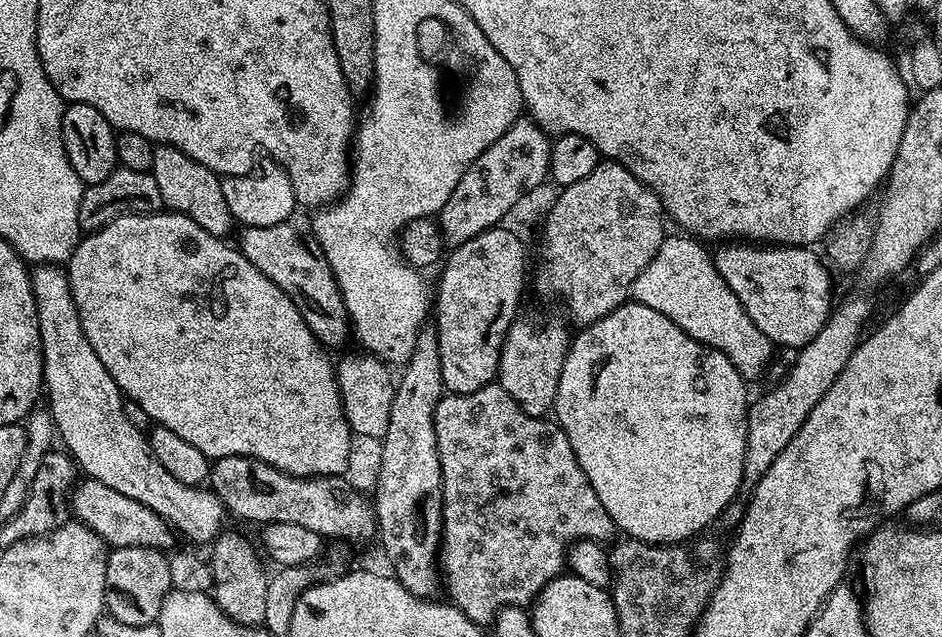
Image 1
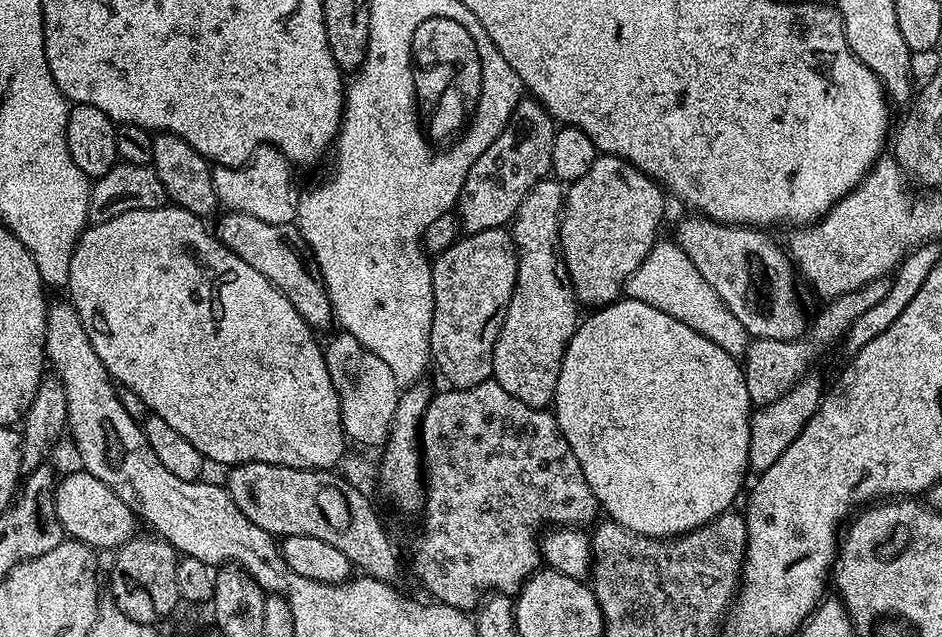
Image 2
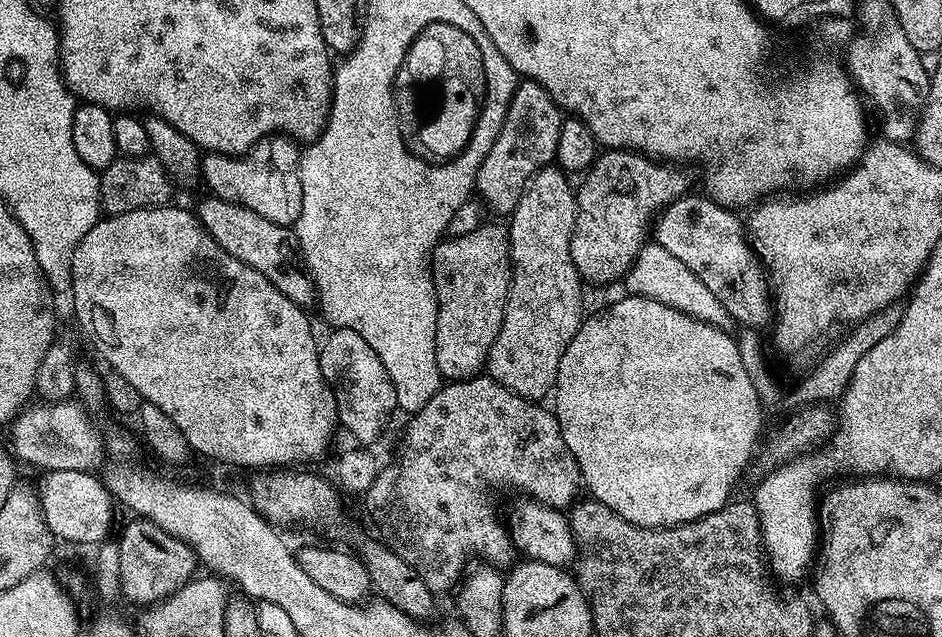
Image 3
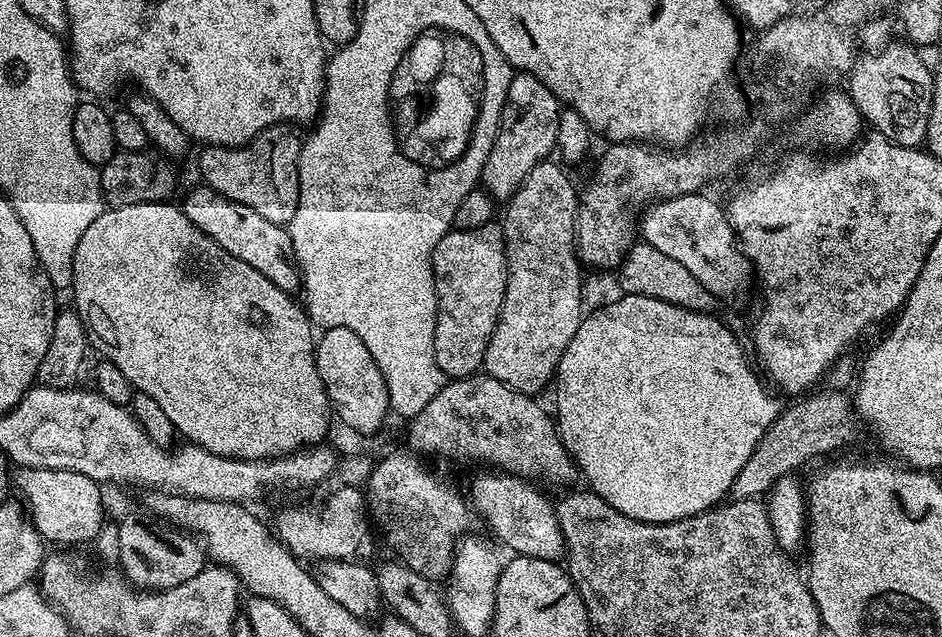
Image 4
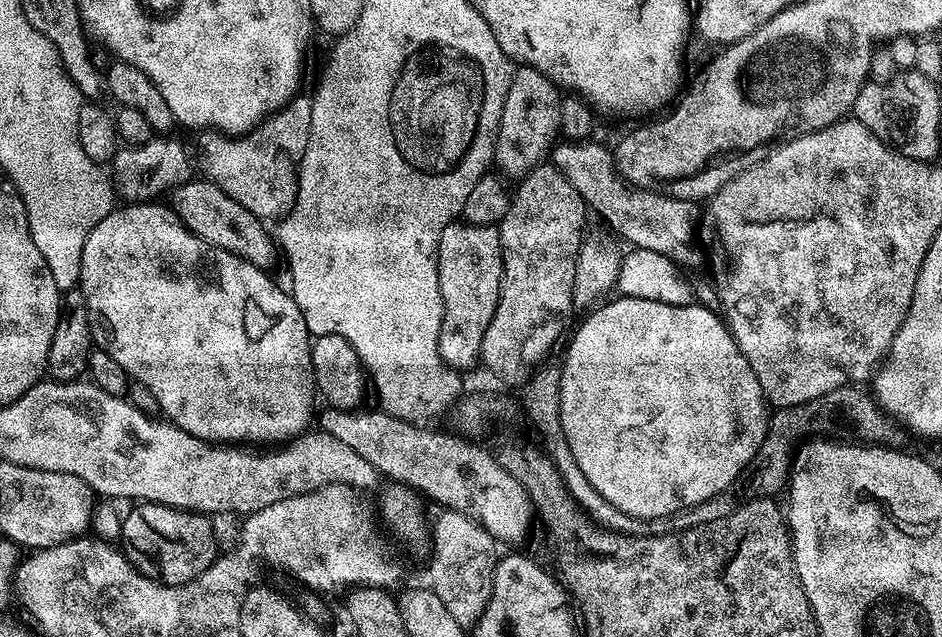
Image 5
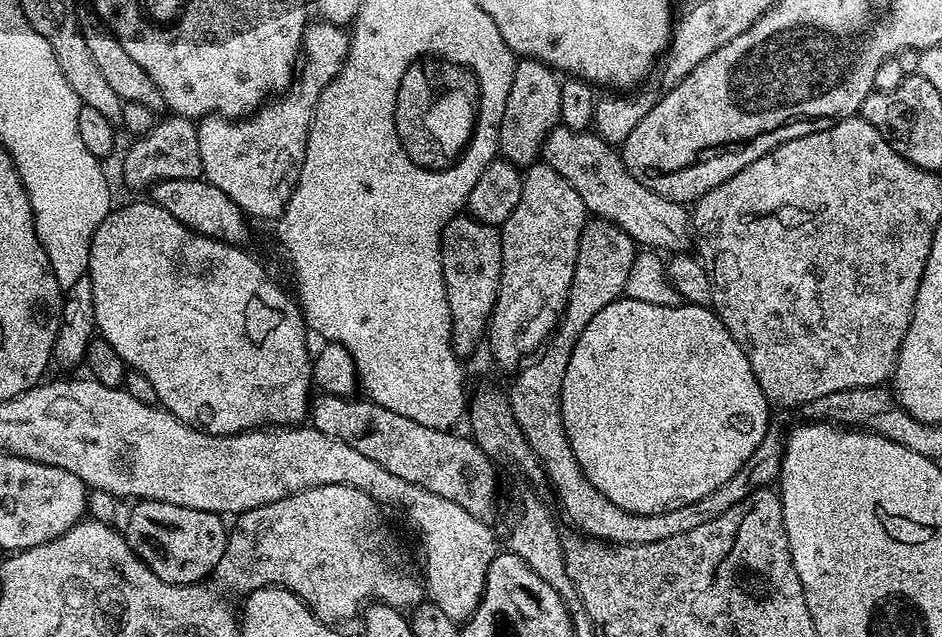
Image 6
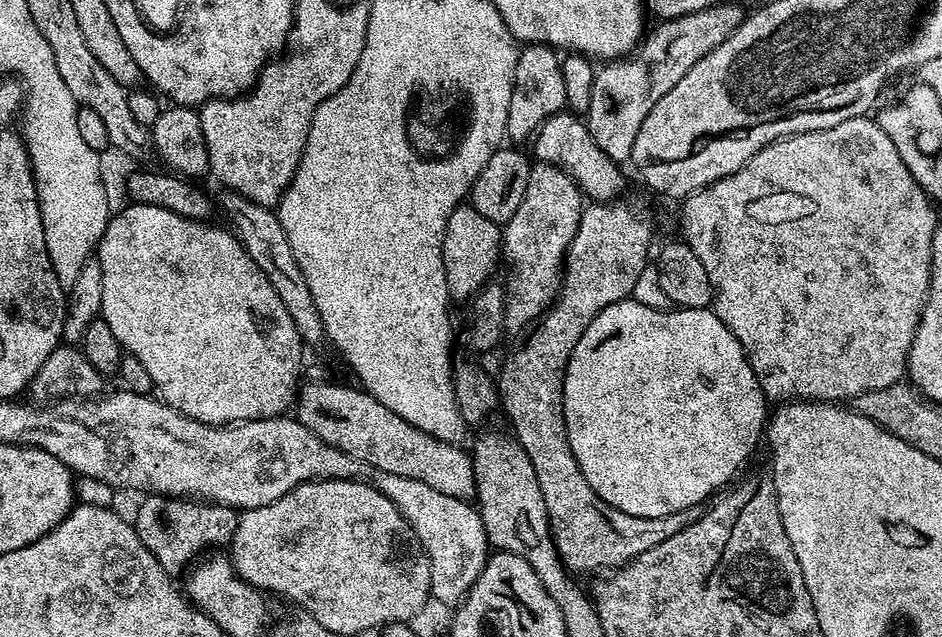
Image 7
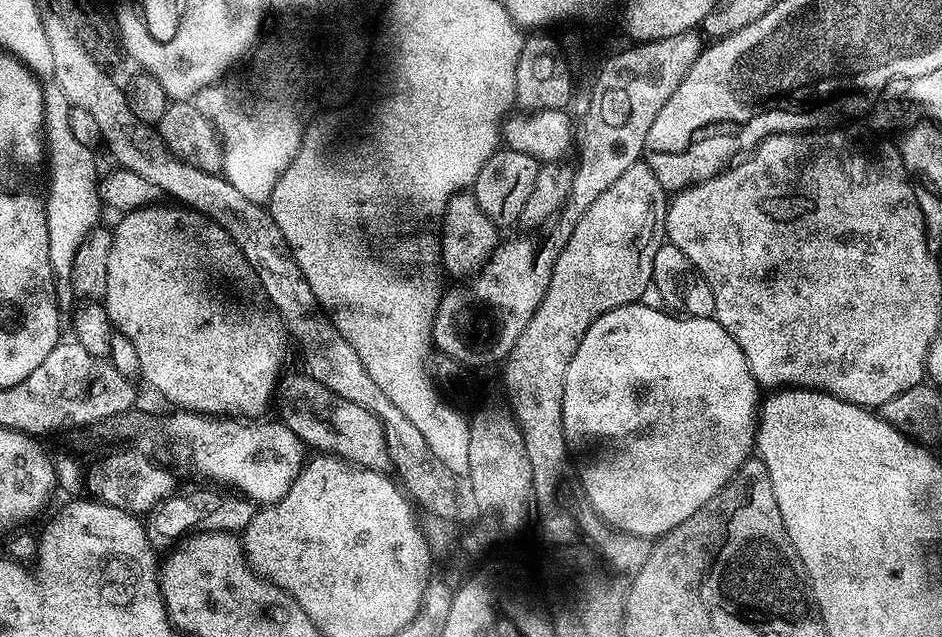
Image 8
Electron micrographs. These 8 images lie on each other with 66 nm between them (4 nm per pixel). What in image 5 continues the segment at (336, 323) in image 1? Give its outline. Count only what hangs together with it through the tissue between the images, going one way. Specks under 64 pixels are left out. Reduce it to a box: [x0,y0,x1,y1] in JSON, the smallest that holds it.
[170,178,278,270]

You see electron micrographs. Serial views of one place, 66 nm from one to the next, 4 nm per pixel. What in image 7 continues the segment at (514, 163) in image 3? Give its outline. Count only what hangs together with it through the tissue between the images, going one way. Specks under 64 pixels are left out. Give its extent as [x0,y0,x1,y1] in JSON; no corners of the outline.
[507,44,566,141]

